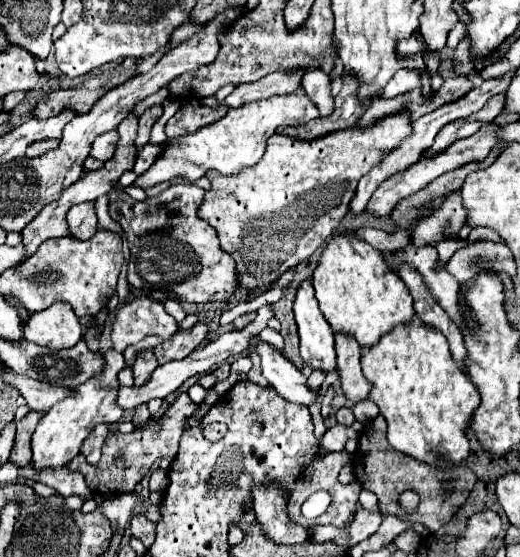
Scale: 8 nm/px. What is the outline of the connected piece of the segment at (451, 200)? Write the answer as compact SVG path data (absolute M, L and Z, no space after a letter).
M449 193L445 201L431 209L429 215L417 219L415 227L411 229L411 245L425 247L437 245L445 239L459 241L457 233L467 223L467 209L463 205L461 193Z

